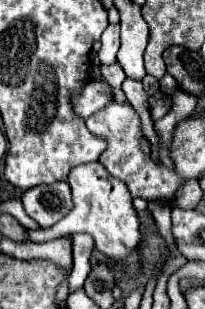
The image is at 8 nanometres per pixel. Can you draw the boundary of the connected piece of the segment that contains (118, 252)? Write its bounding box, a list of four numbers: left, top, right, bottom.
[27,162,139,274]

